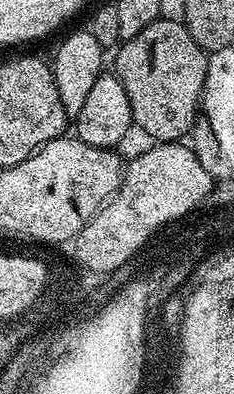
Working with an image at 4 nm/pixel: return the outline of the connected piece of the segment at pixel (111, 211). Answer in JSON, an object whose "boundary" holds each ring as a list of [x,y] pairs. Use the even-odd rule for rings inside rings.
{"boundary":[[[154,142],[142,155],[126,162],[121,176],[121,187],[116,195],[94,215],[75,240],[75,250],[89,267],[105,271],[105,267],[117,267],[125,260],[125,255],[133,255],[141,239],[154,231],[157,223],[173,219],[173,215],[193,215],[205,203],[215,187],[215,181],[209,176],[189,145]]]}

